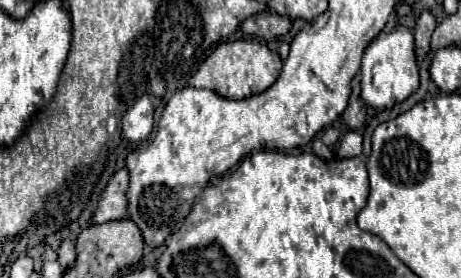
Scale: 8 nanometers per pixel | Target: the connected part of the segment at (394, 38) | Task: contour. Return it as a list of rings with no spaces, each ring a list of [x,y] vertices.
[[[397,27],[391,33],[379,35],[367,49],[361,61],[361,97],[367,107],[373,109],[391,109],[395,103],[405,101],[417,87],[419,87],[419,71],[417,71],[417,61],[415,61],[415,51],[413,51],[413,33],[407,27]]]

